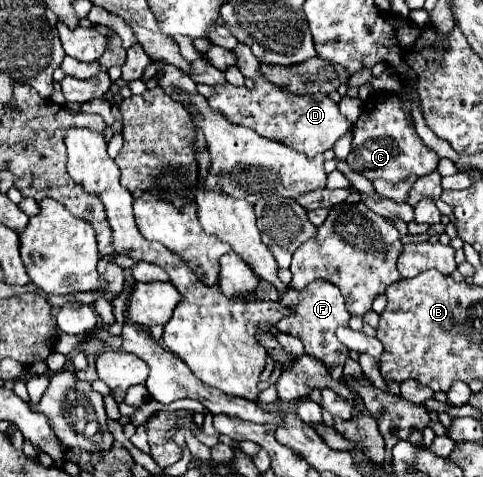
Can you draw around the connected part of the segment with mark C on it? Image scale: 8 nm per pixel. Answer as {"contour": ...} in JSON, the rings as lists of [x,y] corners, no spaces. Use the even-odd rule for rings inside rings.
{"contour":[[[397,95],[381,97],[375,103],[373,99],[369,99],[351,131],[353,131],[353,141],[351,141],[347,165],[371,181],[385,179],[389,183],[399,183],[411,175],[415,177],[429,175],[437,167],[439,161],[437,153],[425,147],[421,137],[415,133],[413,121],[403,111],[401,99]]]}

